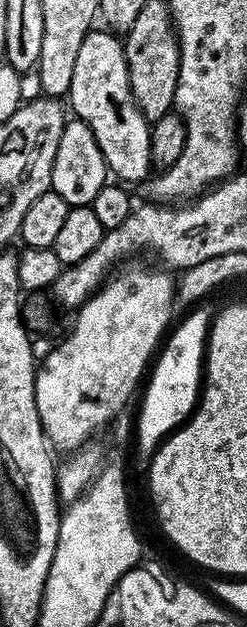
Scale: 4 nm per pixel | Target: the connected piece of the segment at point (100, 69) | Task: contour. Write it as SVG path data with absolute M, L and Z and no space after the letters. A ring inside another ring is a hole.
M110 30L102 31L88 32L85 42L81 42L81 51L73 65L73 86L69 93L71 108L75 111L72 113L87 123L89 130L93 130L93 138L97 138L97 146L101 146L101 154L112 177L123 182L143 182L153 172L151 124L143 117L133 98L123 40Z

